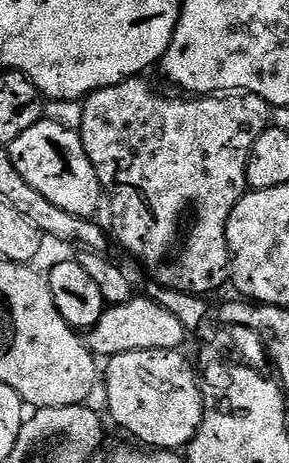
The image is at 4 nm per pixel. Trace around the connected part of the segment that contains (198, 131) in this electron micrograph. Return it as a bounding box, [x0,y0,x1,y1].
[80,76,272,295]

